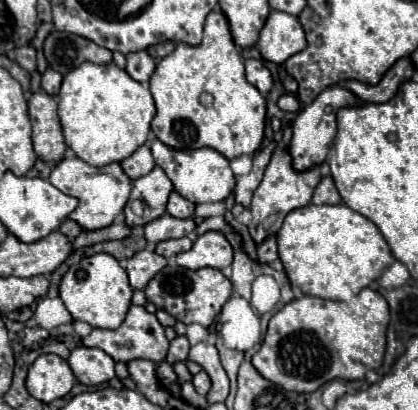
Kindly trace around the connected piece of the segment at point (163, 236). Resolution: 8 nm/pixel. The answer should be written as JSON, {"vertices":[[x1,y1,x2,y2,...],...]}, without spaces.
{"vertices":[[159,216,155,218,151,224,145,226,145,238,149,244,157,244,169,238,183,238,187,234,191,234,197,228,193,218,175,218,175,216]]}

